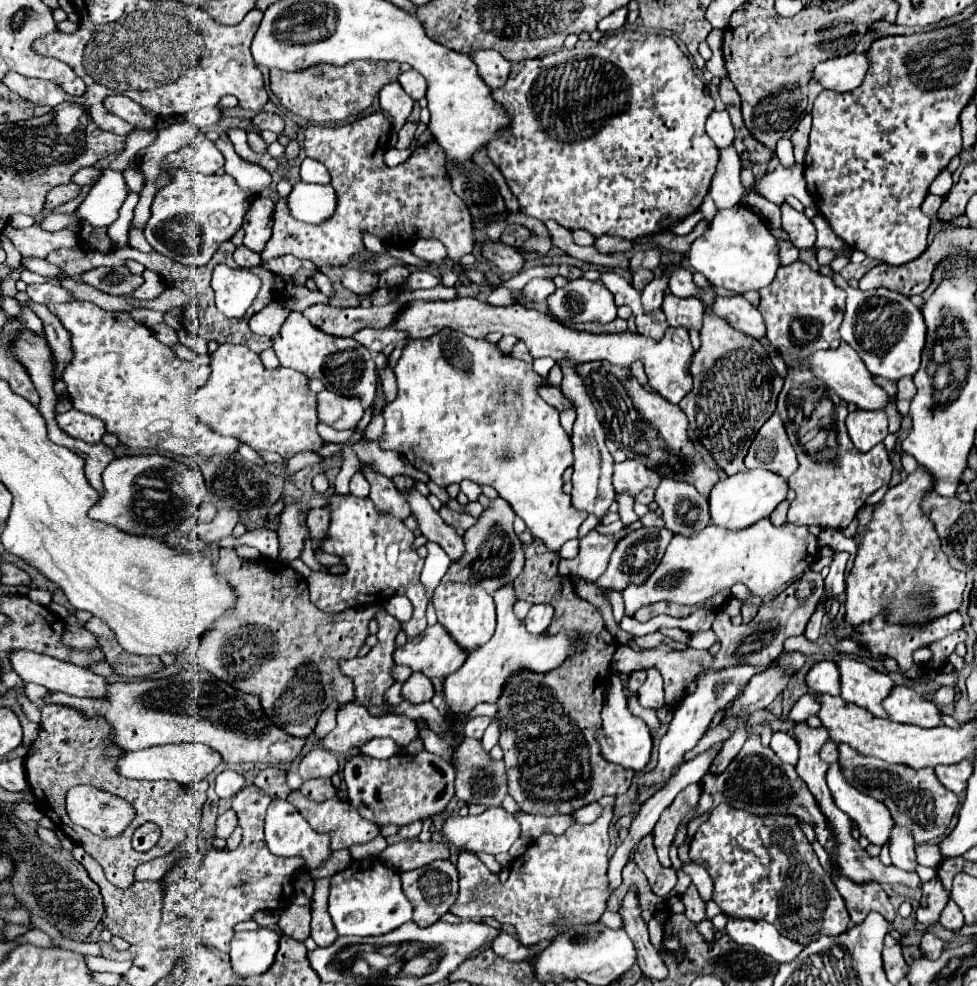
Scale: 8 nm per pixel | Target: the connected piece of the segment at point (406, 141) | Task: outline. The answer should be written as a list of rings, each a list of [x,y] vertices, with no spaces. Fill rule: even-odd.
[[[406,123],[406,125],[398,131],[396,149],[410,149],[412,143],[414,143],[414,133],[416,133],[416,123]]]

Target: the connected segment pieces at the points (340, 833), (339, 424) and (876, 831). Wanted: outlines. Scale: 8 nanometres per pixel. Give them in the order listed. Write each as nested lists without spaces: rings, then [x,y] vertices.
[[[340,799],[316,803],[316,831],[330,835],[332,851],[354,843],[368,843],[380,835],[376,823],[366,821],[348,801]]]
[[[328,389],[318,393],[316,397],[318,397],[318,419],[336,431],[354,429],[364,415],[358,399],[342,399],[340,395],[330,393]]]
[[[840,763],[830,765],[826,773],[828,773],[826,781],[828,781],[834,803],[854,823],[858,823],[860,835],[864,835],[872,845],[884,847],[890,835],[890,827],[892,827],[892,817],[886,805],[882,805],[878,799],[870,795],[860,793],[856,787],[846,783]]]

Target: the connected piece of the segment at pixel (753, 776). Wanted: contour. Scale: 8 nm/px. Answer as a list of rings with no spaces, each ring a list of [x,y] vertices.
[[[750,733],[742,751],[736,755],[736,759],[730,763],[730,767],[722,773],[722,775],[706,775],[706,779],[702,779],[702,787],[704,791],[712,793],[714,797],[714,805],[720,803],[728,803],[728,805],[736,805],[738,809],[756,813],[756,815],[794,815],[800,821],[806,821],[814,827],[816,831],[816,839],[824,845],[824,849],[828,851],[828,855],[834,855],[834,837],[832,831],[822,815],[822,811],[818,809],[814,797],[810,795],[806,783],[802,783],[802,779],[796,775],[796,769],[792,765],[782,763],[774,751],[770,747],[762,747],[760,737],[756,733]]]

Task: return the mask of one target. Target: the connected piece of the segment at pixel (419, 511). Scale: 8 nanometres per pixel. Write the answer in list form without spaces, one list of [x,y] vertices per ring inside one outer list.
[[[416,489],[404,493],[404,497],[408,499],[408,503],[412,507],[412,513],[418,519],[418,527],[422,529],[422,535],[428,541],[438,543],[452,561],[460,559],[464,555],[464,551],[466,551],[462,535],[458,535],[456,529],[452,529],[450,525],[446,525],[442,521],[442,517],[432,509],[432,505],[428,503],[428,499],[424,495],[420,495]]]

